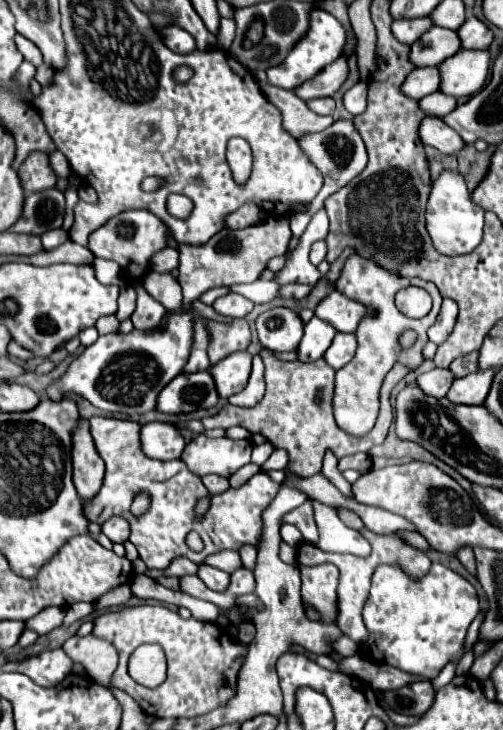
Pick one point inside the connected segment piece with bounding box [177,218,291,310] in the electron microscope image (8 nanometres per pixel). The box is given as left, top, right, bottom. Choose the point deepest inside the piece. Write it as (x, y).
(232, 256)

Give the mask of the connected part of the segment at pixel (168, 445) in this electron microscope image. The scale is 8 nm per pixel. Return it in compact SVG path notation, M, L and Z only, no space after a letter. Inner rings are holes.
M147 422L139 432L141 450L145 456L155 460L175 460L185 448L185 440L179 428L167 422Z

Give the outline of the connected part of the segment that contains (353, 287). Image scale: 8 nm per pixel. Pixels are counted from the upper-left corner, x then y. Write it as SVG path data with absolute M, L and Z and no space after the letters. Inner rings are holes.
M351 254L347 260L345 260L345 266L335 282L335 290L339 290L341 294L345 294L347 298L367 306L369 310L373 310L375 314L367 314L365 318L361 318L357 330L355 330L355 338L357 338L357 352L353 356L353 360L343 366L341 370L337 370L337 376L335 376L335 398L333 398L333 412L335 412L335 420L337 420L337 426L341 430L345 430L349 436L365 436L373 424L375 424L375 418L377 418L377 412L379 412L379 390L383 386L383 380L387 376L387 372L391 370L391 366L395 362L401 362L405 364L411 372L415 368L419 368L423 362L425 362L425 356L423 356L423 346L427 344L427 330L429 326L437 320L437 314L439 314L439 308L441 308L441 294L437 290L437 286L433 282L427 282L427 280L421 280L421 278L403 278L383 266L379 266L377 262L369 260L369 258L363 258L359 254ZM407 286L421 286L425 288L431 298L433 298L433 308L431 312L425 316L425 318L407 318L403 316L397 308L395 308L395 294L397 290L401 288L407 288ZM407 328L413 328L417 332L417 342L413 348L409 350L401 350L399 344L397 344L397 338L403 330Z

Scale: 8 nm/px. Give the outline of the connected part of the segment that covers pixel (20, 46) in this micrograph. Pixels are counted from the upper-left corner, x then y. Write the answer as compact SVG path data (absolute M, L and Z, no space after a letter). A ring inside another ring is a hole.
M17 34L15 36L15 44L17 44L17 50L23 54L23 58L27 62L31 62L35 68L43 66L43 54L41 54L41 50L31 40L27 40L21 34Z

